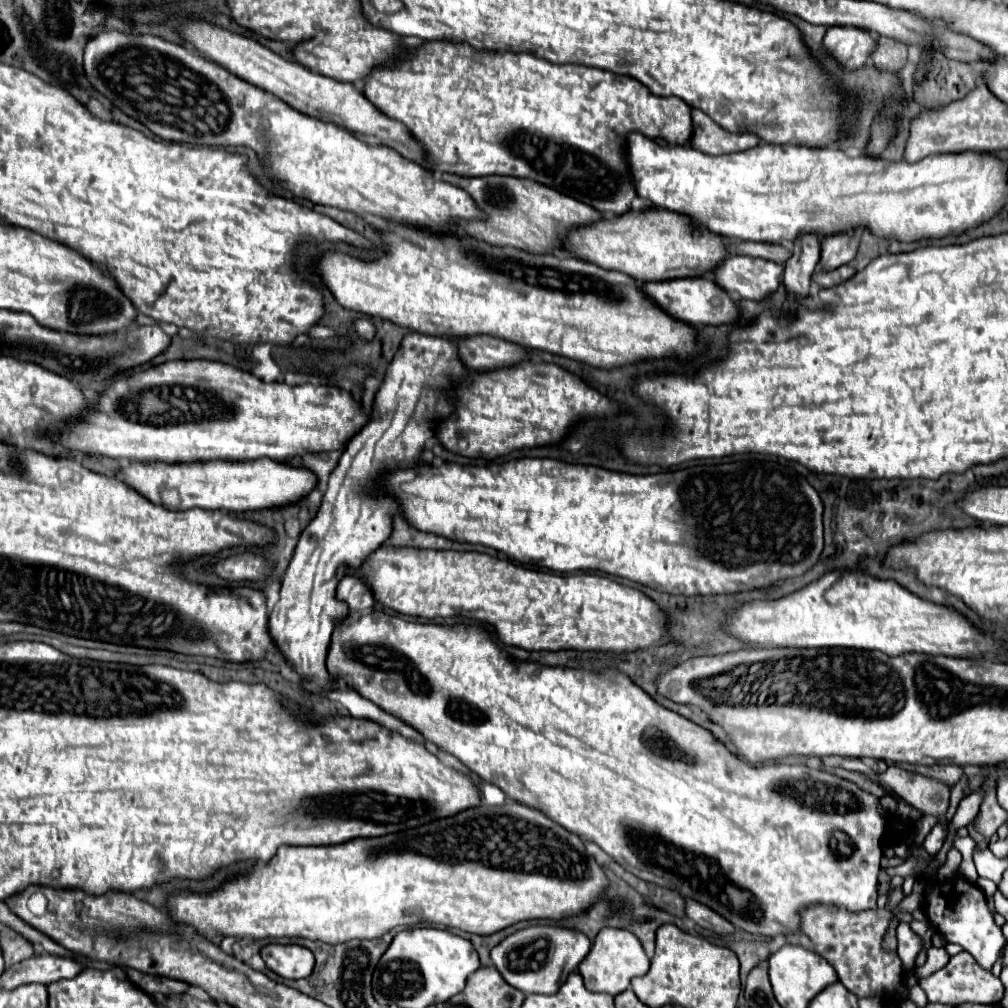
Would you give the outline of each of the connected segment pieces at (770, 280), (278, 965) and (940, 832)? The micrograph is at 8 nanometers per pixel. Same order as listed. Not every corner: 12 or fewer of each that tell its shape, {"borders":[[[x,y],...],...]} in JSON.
{"borders":[[[726,256],[712,278],[734,300],[764,300],[784,266]],[[268,944],[260,956],[274,974],[308,978],[314,954],[298,944]],[[940,824],[926,836],[924,848],[936,856],[944,844],[944,828]]]}

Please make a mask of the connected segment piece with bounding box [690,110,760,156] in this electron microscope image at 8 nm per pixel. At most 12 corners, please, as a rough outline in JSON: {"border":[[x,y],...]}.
{"border":[[692,110],[690,146],[716,156],[760,144],[754,134],[730,134]]}

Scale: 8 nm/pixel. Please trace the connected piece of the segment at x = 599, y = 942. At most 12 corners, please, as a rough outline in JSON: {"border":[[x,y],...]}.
{"border":[[602,928],[578,966],[590,992],[624,992],[650,960],[640,940]]}

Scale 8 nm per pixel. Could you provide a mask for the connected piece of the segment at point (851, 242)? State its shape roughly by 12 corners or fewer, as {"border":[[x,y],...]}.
{"border":[[862,230],[822,238],[818,266],[834,270],[854,260]]}

